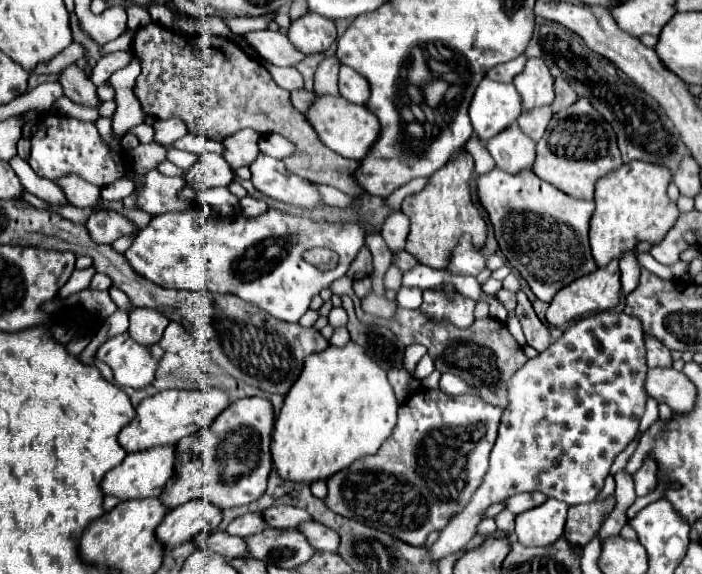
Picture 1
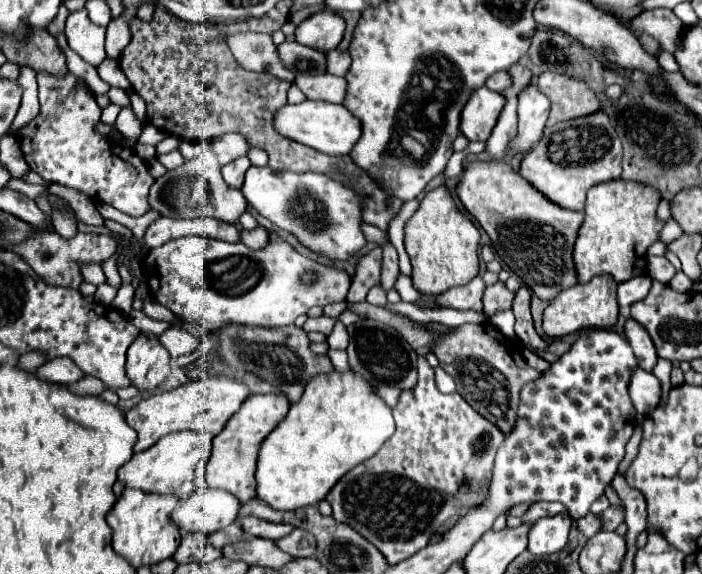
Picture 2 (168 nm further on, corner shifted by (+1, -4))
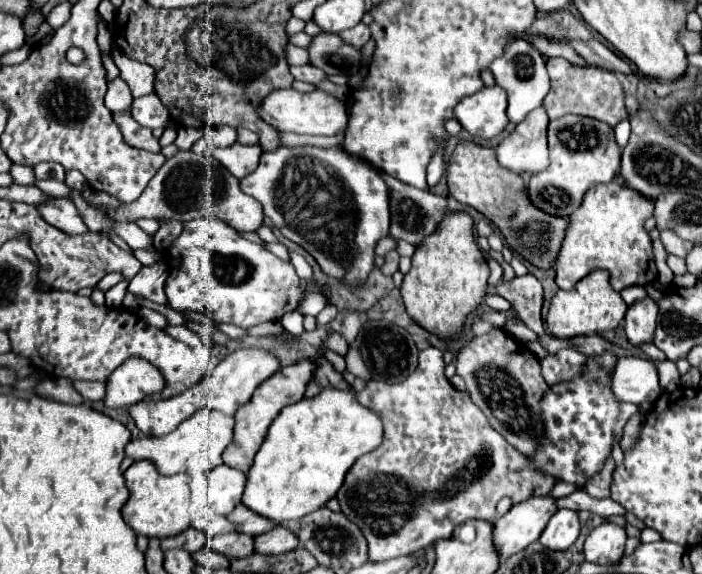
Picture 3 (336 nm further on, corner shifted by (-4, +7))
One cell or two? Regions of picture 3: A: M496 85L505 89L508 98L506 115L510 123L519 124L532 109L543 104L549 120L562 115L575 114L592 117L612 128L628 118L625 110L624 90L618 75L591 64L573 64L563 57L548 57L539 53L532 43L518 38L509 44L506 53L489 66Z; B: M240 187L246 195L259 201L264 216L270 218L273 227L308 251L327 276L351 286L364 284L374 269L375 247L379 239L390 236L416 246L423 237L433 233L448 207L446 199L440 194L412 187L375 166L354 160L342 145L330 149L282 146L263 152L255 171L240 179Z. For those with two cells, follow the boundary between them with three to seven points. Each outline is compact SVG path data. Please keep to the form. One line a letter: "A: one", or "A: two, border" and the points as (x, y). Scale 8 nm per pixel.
A: two, border (546, 58), (545, 68), (549, 78), (549, 88), (542, 100), (543, 103)
B: two, border (372, 166), (387, 187), (390, 235)

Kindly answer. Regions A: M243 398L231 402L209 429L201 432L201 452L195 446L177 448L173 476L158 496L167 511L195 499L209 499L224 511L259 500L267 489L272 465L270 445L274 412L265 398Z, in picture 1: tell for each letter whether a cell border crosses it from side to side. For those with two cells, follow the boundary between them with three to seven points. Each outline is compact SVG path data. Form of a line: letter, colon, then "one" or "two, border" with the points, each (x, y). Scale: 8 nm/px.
A: one

